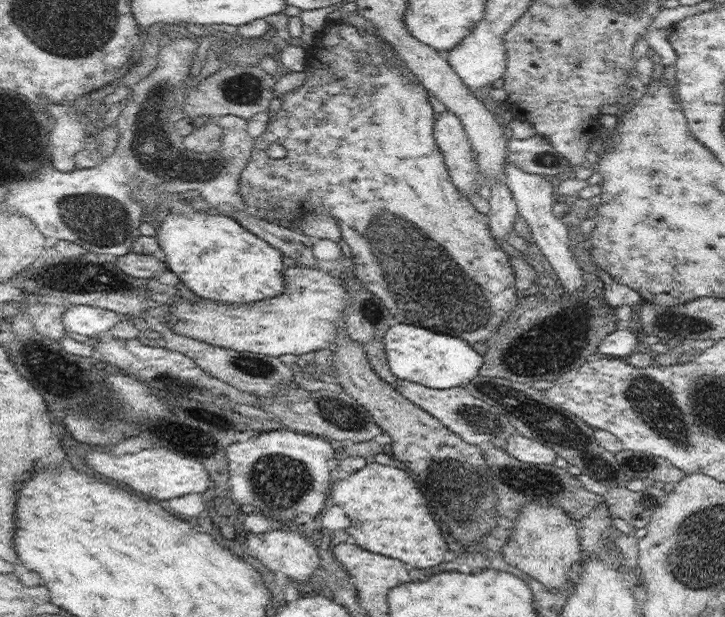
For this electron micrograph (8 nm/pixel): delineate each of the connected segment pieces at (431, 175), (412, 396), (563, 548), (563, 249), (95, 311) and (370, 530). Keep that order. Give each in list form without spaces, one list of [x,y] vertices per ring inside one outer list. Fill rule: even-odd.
[[[333,17],[330,18],[325,29],[326,30],[323,30],[324,32],[320,33],[315,38],[316,45],[313,47],[314,49],[307,53],[307,59],[309,60],[307,70],[308,76],[306,76],[303,84],[296,87],[291,92],[282,94],[280,96],[281,106],[279,107],[279,110],[276,114],[276,118],[272,116],[268,122],[266,132],[254,140],[255,143],[254,148],[252,148],[250,160],[248,160],[246,163],[245,169],[242,170],[242,174],[239,177],[238,186],[238,193],[242,195],[242,199],[244,199],[244,203],[246,203],[246,213],[256,217],[269,218],[268,211],[270,211],[270,209],[274,209],[278,211],[276,218],[290,218],[292,222],[294,218],[298,218],[298,220],[300,220],[302,216],[312,211],[324,212],[330,215],[330,217],[334,217],[334,220],[338,221],[338,226],[340,226],[341,237],[351,248],[351,258],[352,262],[354,263],[352,267],[353,274],[368,290],[370,290],[371,293],[374,293],[382,301],[382,304],[384,304],[384,306],[395,316],[395,322],[422,327],[432,330],[436,332],[436,334],[446,334],[446,332],[448,332],[448,335],[454,335],[456,338],[462,338],[462,340],[466,340],[468,344],[476,347],[476,342],[484,342],[486,338],[490,338],[490,334],[494,334],[494,332],[498,330],[498,326],[502,324],[502,320],[504,320],[506,316],[510,316],[510,313],[512,313],[512,310],[516,308],[516,305],[520,301],[519,296],[516,293],[516,286],[514,285],[516,284],[516,276],[513,274],[513,269],[511,268],[511,252],[505,251],[505,249],[503,249],[502,246],[498,244],[494,238],[492,238],[492,232],[489,232],[490,222],[488,222],[488,216],[484,213],[476,211],[476,208],[472,205],[472,199],[470,199],[468,196],[464,196],[464,194],[462,194],[462,192],[460,192],[460,190],[458,190],[458,188],[452,184],[447,166],[445,165],[444,155],[439,149],[439,146],[436,144],[433,136],[433,127],[435,126],[437,114],[434,112],[434,110],[432,110],[432,105],[428,100],[429,93],[424,88],[424,86],[418,82],[418,78],[413,74],[413,72],[404,66],[404,62],[401,62],[401,65],[397,68],[392,68],[392,66],[389,66],[388,68],[388,66],[384,66],[384,58],[382,58],[381,55],[387,53],[387,51],[394,51],[393,49],[389,50],[390,46],[388,42],[386,42],[382,36],[378,35],[374,28],[370,28],[371,30],[367,32],[363,30],[359,31],[354,26],[346,25],[341,21],[336,21]],[[274,142],[282,144],[282,146],[286,148],[287,154],[284,158],[276,160],[271,158],[266,153],[268,146],[270,146],[270,144],[274,144]]]
[[[396,380],[396,388],[410,402],[417,404],[422,410],[429,412],[452,432],[459,434],[464,440],[472,445],[485,447],[490,445],[494,438],[510,438],[517,432],[514,425],[504,416],[497,405],[492,404],[485,398],[473,395],[465,387],[454,387],[449,389],[433,389],[410,380]]]
[[[528,502],[522,506],[513,522],[514,528],[509,530],[510,536],[503,546],[504,560],[514,569],[534,576],[550,592],[562,590],[568,584],[571,566],[585,559],[577,523],[560,506],[538,502]]]
[[[512,162],[504,164],[504,174],[506,175],[505,183],[510,188],[512,196],[518,208],[518,214],[526,220],[529,227],[529,236],[540,248],[540,252],[546,256],[550,267],[558,275],[566,294],[572,294],[584,286],[582,270],[576,261],[578,255],[574,252],[572,241],[569,238],[569,230],[566,223],[561,218],[556,217],[553,213],[554,186],[544,175],[530,174],[514,166]]]
[[[67,304],[67,308],[62,313],[64,326],[68,331],[84,336],[96,337],[100,334],[108,334],[114,323],[133,318],[90,305]]]
[[[376,462],[366,464],[356,474],[334,484],[332,500],[342,506],[354,522],[348,528],[348,534],[354,536],[358,546],[376,554],[398,558],[414,568],[430,568],[444,562],[448,546],[440,536],[440,528],[432,520],[414,480],[404,470]]]

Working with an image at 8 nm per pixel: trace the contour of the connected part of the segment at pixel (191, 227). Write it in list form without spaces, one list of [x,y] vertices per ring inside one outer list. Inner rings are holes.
[[[186,203],[188,211],[183,214],[168,213],[164,221],[157,226],[157,241],[163,251],[166,268],[176,274],[178,281],[184,282],[196,296],[216,300],[222,304],[250,304],[260,302],[266,298],[274,298],[286,290],[283,254],[272,248],[266,240],[258,238],[256,234],[248,232],[238,224],[237,220],[222,214],[208,214],[197,210],[193,204]]]

